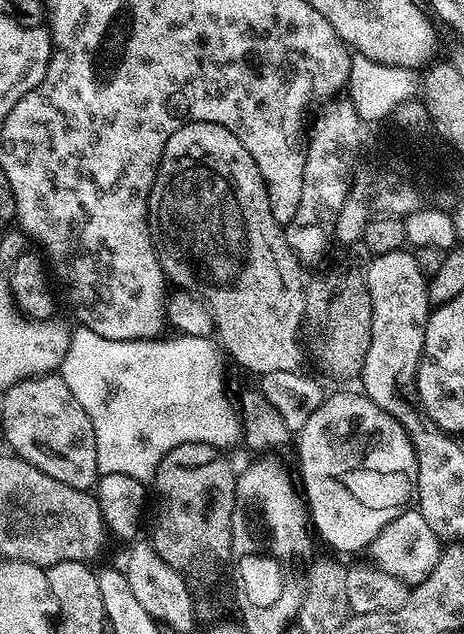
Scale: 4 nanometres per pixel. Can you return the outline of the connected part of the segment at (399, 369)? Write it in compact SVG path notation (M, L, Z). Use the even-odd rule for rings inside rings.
M408 250L372 256L372 265L366 268L368 293L372 303L372 337L369 349L366 350L362 381L364 380L363 395L373 400L382 410L386 411L397 420L407 420L418 414L417 409L407 404L400 397L400 379L415 371L424 346L424 327L428 321L430 305L428 302L428 280L422 270L418 268L413 253Z

